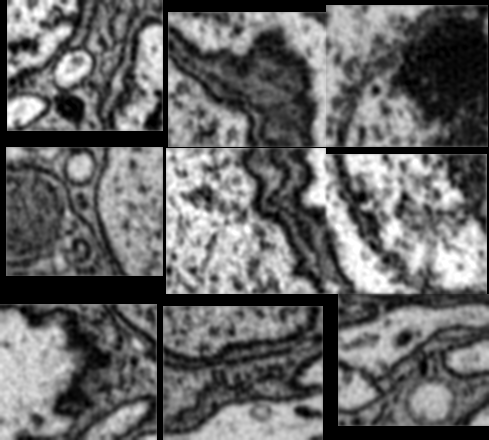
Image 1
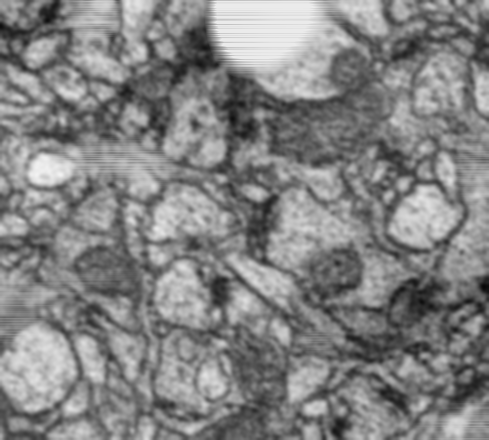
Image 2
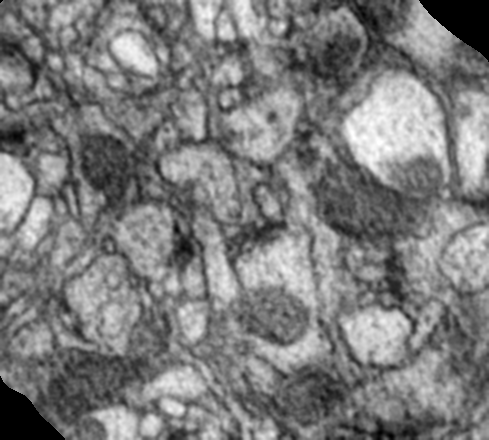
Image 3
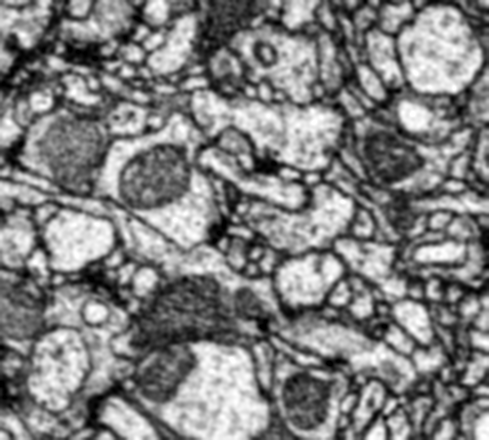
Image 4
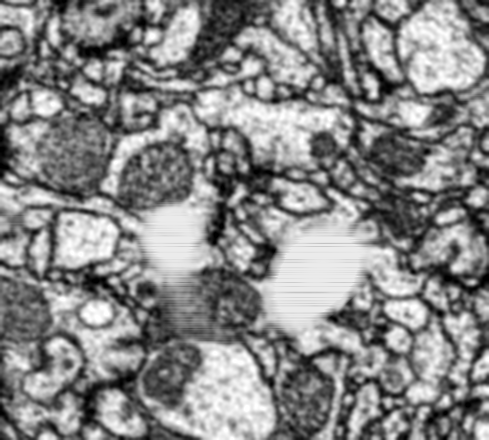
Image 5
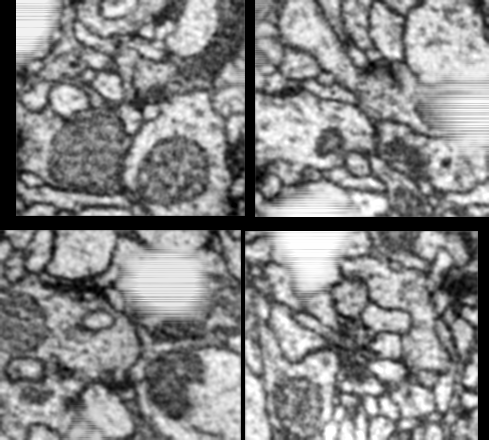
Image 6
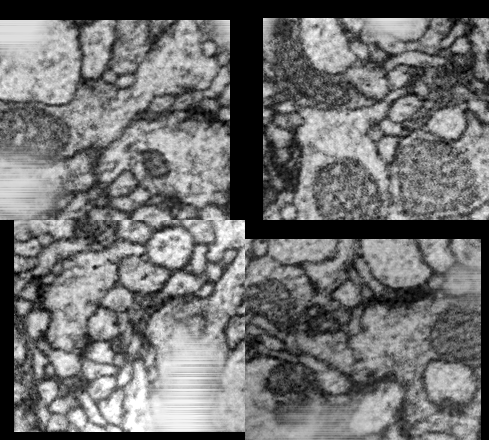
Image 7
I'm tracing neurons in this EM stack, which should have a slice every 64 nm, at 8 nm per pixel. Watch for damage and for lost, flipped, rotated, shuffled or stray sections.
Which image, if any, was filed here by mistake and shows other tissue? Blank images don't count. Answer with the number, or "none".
1

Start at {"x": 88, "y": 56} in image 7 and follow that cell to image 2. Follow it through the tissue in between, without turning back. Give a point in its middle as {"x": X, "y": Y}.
{"x": 94, "y": 358}

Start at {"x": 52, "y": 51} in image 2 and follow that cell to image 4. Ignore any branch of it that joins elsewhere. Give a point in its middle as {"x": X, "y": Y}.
{"x": 479, "y": 364}

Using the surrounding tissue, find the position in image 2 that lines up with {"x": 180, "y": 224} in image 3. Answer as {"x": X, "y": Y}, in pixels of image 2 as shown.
{"x": 199, "y": 266}

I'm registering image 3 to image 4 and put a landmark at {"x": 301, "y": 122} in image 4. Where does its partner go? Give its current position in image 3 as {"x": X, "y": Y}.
{"x": 134, "y": 246}

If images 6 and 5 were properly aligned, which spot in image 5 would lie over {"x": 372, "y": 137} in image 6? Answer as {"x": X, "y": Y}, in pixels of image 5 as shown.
{"x": 362, "y": 141}

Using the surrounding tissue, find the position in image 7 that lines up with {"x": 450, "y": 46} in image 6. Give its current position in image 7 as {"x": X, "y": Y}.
{"x": 33, "y": 69}

